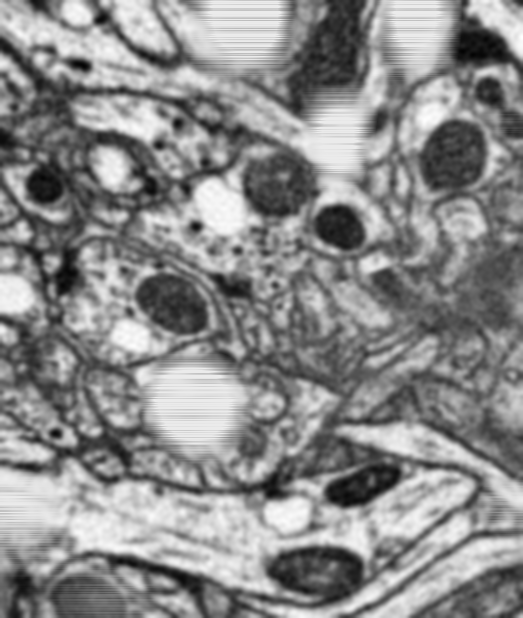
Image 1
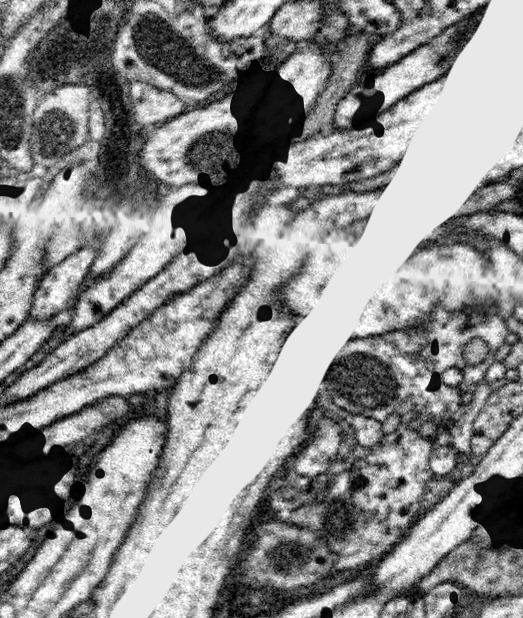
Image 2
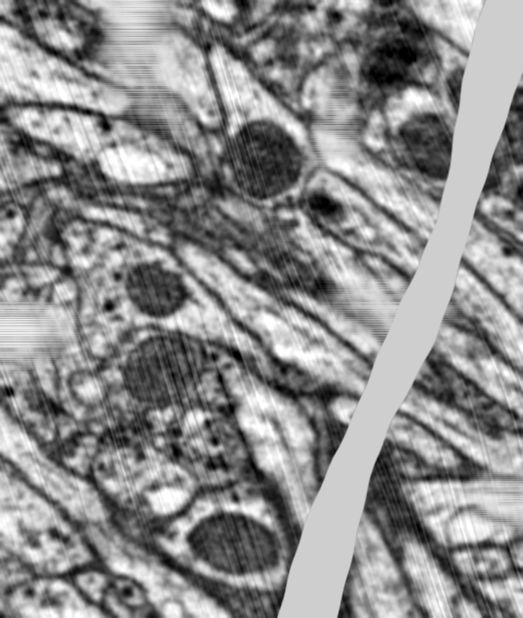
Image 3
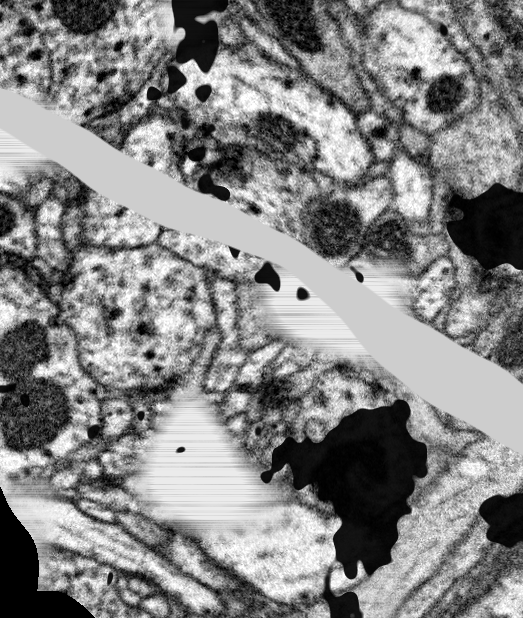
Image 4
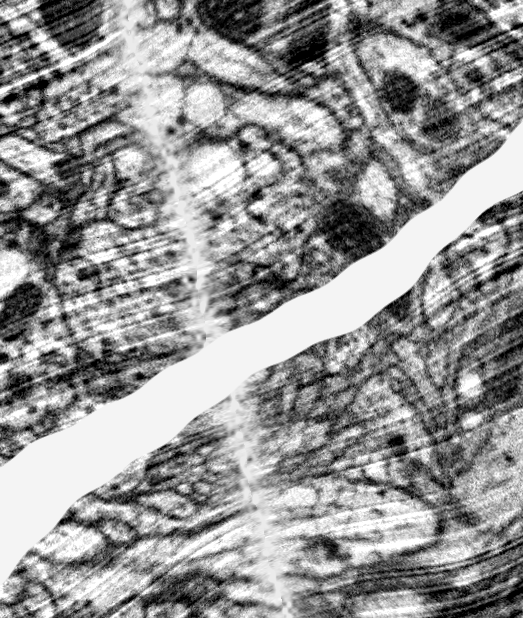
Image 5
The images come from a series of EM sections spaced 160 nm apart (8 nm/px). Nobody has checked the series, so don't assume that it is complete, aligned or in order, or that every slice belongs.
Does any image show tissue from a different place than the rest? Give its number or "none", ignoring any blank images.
none

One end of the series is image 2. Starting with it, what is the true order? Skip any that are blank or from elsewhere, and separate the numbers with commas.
2, 3, 1, 5, 4

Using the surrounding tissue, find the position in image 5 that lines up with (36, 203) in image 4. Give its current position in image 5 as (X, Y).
(48, 175)

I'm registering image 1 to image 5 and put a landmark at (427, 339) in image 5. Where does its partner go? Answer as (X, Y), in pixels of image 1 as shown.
(426, 313)

